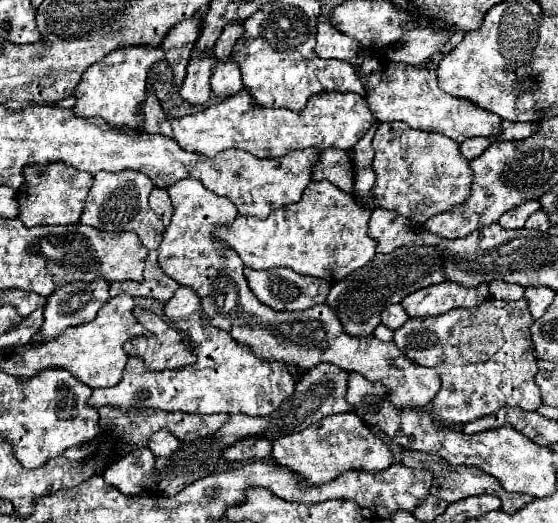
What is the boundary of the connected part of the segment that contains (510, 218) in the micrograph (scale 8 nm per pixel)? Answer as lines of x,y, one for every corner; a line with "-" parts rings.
527,200
525,204
519,204
517,208
507,210
507,212
499,218
499,224
501,224
503,228
507,228
507,230
523,228
525,220
527,220
535,210
539,210
539,208
541,208
539,200

